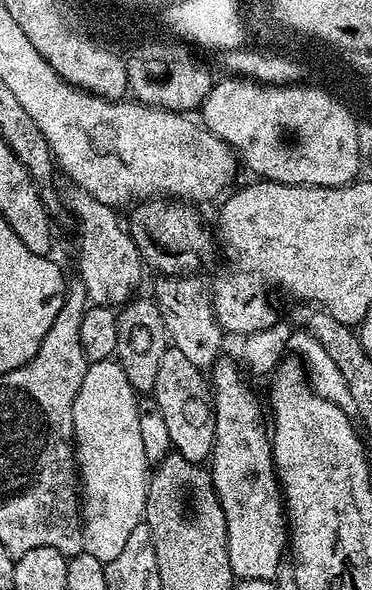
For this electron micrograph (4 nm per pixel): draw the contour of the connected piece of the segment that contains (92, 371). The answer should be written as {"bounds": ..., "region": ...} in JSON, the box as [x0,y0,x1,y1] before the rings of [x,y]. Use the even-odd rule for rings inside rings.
{"bounds":[73,359,151,562],"region":[[[116,359],[94,360],[83,374],[79,394],[73,403],[73,442],[75,463],[79,473],[79,484],[83,491],[79,496],[81,510],[81,533],[85,547],[83,551],[108,562],[123,546],[127,534],[143,523],[145,499],[149,497],[151,465],[145,459],[143,442],[139,438],[138,393],[133,391],[127,374],[117,365]]]}

